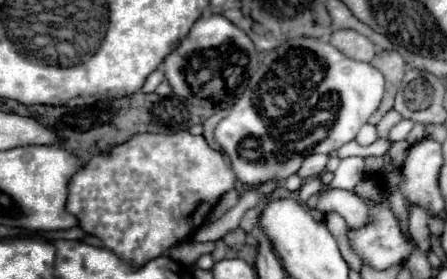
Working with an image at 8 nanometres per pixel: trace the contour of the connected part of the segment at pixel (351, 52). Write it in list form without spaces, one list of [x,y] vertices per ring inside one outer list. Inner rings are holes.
[[[351,29],[333,31],[329,43],[341,49],[341,53],[345,53],[347,57],[353,57],[355,61],[371,61],[375,55],[375,45],[367,37]]]

